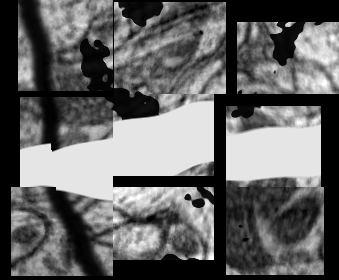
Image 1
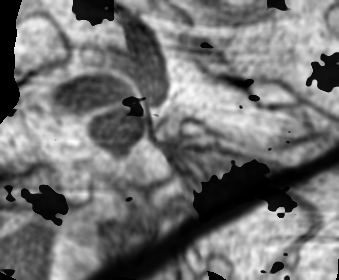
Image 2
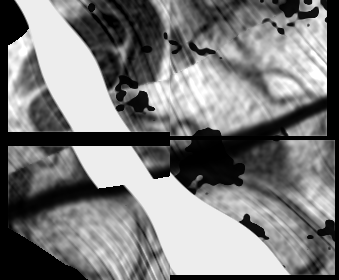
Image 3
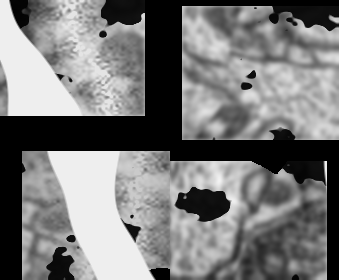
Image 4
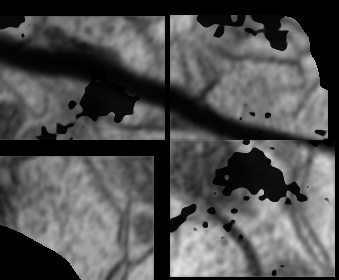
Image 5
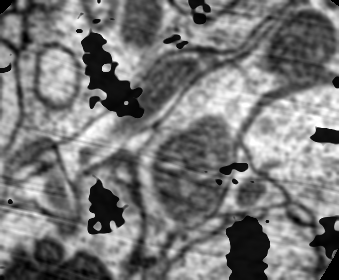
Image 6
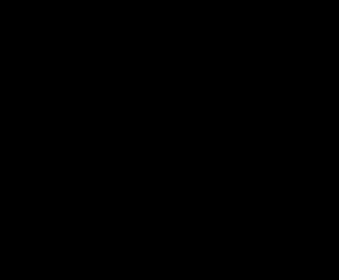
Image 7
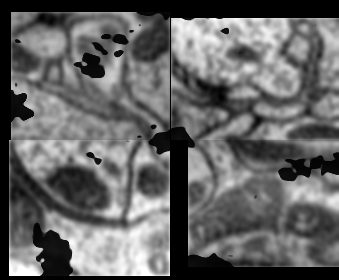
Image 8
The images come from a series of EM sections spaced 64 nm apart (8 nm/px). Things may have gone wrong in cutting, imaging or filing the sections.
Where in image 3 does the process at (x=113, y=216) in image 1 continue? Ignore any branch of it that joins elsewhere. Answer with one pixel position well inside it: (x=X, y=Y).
(x=281, y=86)

